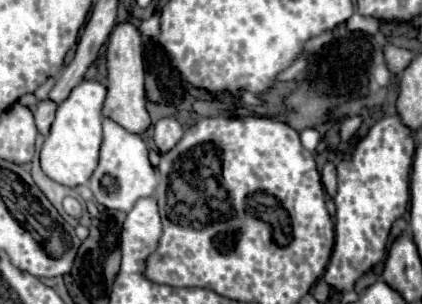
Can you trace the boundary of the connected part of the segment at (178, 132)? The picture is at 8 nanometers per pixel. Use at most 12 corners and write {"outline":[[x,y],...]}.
{"outline":[[165,117],[155,123],[153,139],[159,153],[173,149],[183,125]]}

